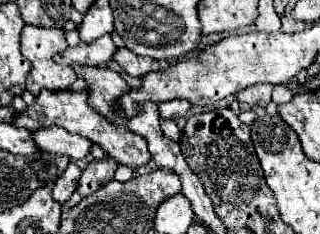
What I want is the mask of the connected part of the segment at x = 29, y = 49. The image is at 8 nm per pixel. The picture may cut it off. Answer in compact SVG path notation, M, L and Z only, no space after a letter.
M24 25L22 29L22 53L32 61L32 71L26 77L26 89L38 95L42 89L62 91L70 89L76 81L72 67L54 63L54 53L66 51L68 43L62 29L46 29L36 25Z

